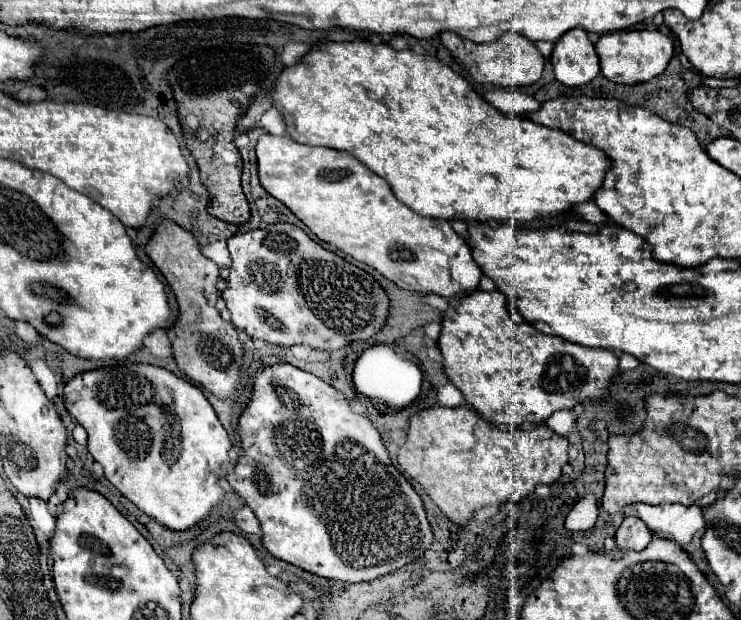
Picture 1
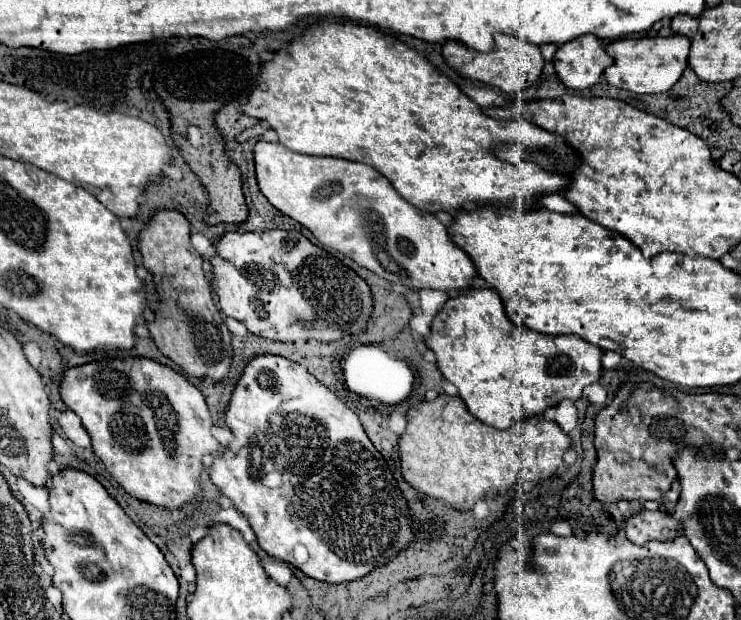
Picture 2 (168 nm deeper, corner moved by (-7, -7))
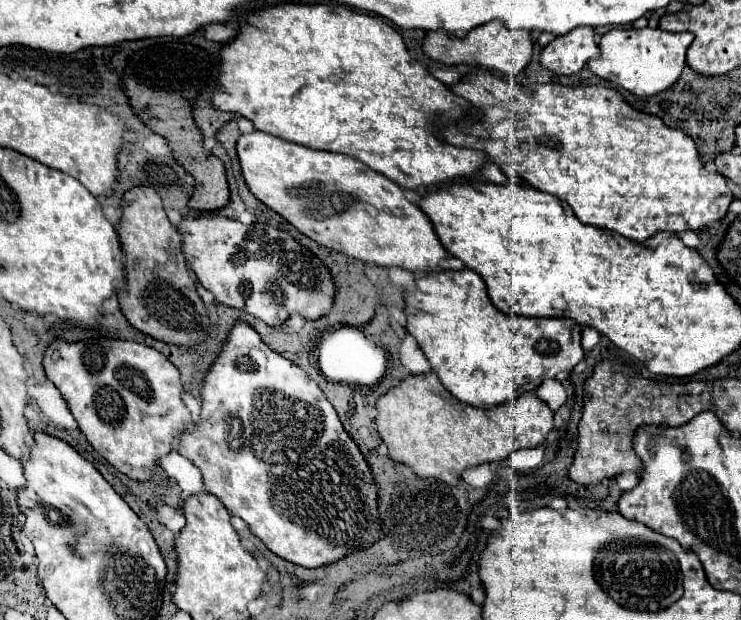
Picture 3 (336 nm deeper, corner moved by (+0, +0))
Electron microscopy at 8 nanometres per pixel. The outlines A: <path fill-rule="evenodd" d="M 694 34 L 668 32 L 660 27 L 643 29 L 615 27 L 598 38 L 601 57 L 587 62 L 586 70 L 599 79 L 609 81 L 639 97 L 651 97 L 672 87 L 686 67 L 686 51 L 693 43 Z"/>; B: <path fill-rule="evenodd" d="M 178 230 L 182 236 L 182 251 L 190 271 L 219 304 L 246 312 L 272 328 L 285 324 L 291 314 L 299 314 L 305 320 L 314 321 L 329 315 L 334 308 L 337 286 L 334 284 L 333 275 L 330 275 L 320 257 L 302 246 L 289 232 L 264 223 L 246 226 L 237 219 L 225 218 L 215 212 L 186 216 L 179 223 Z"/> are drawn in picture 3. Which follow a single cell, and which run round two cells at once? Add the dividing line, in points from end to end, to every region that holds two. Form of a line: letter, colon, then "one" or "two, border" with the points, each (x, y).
A: one
B: one

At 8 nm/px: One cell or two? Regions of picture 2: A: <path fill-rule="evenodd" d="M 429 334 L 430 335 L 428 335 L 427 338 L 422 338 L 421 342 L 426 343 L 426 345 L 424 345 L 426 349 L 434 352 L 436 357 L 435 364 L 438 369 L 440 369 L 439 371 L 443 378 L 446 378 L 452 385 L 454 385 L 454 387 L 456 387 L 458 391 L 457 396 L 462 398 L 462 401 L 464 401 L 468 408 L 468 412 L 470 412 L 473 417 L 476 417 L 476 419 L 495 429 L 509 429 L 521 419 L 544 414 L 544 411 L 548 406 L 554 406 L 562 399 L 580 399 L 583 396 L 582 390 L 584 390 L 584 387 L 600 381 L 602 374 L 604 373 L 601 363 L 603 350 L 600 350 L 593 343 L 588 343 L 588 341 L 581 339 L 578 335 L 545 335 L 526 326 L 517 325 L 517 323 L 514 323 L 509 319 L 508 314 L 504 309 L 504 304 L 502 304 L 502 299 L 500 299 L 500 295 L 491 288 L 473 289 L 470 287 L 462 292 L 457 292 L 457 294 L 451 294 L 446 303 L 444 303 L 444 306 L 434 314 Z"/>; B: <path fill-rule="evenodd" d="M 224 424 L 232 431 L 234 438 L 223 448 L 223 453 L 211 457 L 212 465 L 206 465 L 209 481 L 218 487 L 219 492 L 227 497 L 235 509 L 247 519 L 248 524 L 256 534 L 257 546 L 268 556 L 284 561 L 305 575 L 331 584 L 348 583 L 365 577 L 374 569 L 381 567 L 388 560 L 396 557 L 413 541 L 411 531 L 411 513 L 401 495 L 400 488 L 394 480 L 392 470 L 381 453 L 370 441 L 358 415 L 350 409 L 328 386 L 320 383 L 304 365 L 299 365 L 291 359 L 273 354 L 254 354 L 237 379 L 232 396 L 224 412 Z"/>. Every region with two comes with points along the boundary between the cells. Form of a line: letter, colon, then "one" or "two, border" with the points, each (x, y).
A: one
B: one

